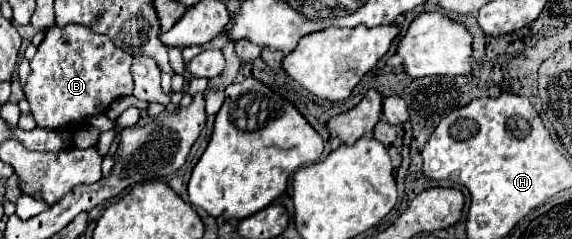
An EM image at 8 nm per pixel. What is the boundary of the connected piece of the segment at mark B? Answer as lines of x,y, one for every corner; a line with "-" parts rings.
79,25
51,27
37,47
37,55
31,61
31,75
25,85
25,95
37,127
61,129
81,125
79,121
107,111
113,99
133,93
129,67
131,55
115,47
105,35
91,33
87,27

